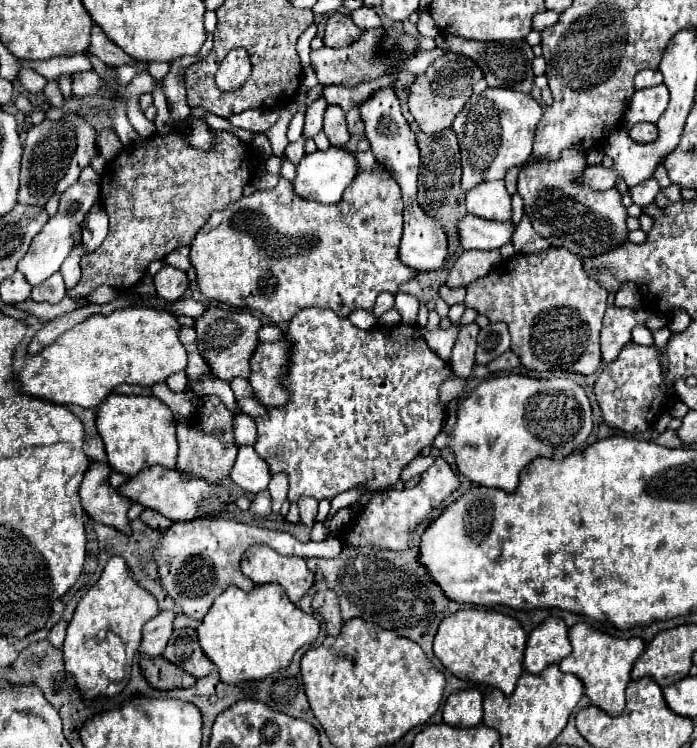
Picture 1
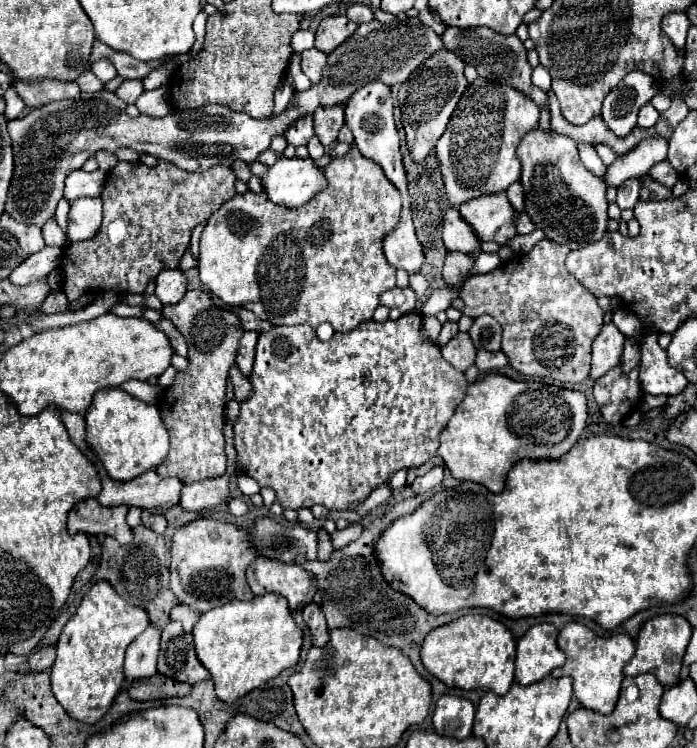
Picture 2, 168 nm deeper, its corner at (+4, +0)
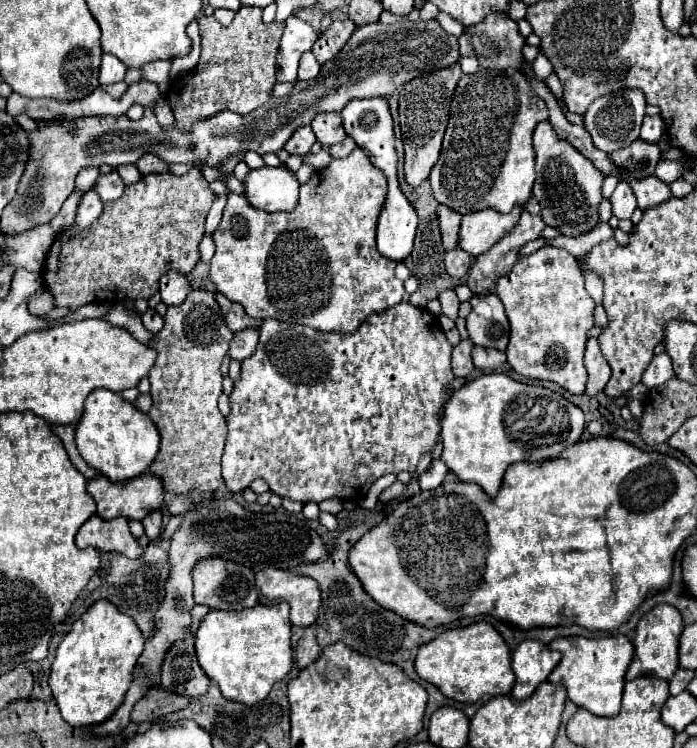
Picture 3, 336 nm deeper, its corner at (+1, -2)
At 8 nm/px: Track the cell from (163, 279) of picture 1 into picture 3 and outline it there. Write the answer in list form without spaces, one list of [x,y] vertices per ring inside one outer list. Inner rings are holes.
[[[169,272],[165,276],[161,276],[161,302],[165,302],[167,306],[177,306],[181,302],[185,302],[187,294],[189,294],[191,286],[185,274],[177,274],[177,272]]]

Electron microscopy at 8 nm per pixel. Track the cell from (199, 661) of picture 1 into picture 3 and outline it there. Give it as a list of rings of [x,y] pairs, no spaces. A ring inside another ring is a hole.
[[[187,634],[185,642],[177,642],[177,646],[169,650],[163,662],[161,686],[169,692],[175,692],[187,698],[197,698],[209,690],[209,684],[211,680],[201,670],[195,656],[193,636]]]

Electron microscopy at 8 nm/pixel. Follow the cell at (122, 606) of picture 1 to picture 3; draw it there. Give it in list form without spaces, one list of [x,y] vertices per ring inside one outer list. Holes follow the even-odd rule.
[[[97,600],[61,640],[51,668],[49,686],[57,708],[71,726],[95,726],[105,722],[121,706],[129,690],[133,668],[141,656],[145,638],[133,618],[119,612],[109,600]]]

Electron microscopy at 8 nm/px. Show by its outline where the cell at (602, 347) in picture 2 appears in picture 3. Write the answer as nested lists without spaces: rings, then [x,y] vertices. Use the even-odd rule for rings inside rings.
[[[595,338],[587,340],[585,368],[587,368],[587,372],[589,372],[589,380],[587,380],[585,394],[587,394],[587,396],[597,396],[599,392],[603,392],[605,384],[609,382],[611,370],[609,370],[609,364],[605,362],[605,358],[603,358],[603,354],[601,354],[601,350],[599,350]]]

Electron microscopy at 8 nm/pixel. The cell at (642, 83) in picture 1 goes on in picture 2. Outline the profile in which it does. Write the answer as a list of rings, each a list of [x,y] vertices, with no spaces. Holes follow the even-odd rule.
[[[630,72],[606,96],[602,104],[602,118],[616,136],[626,136],[636,126],[636,114],[642,104],[654,98],[658,82],[644,72]]]

